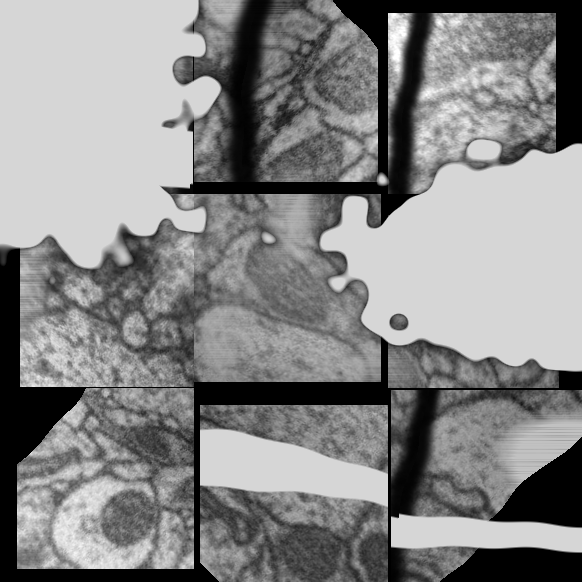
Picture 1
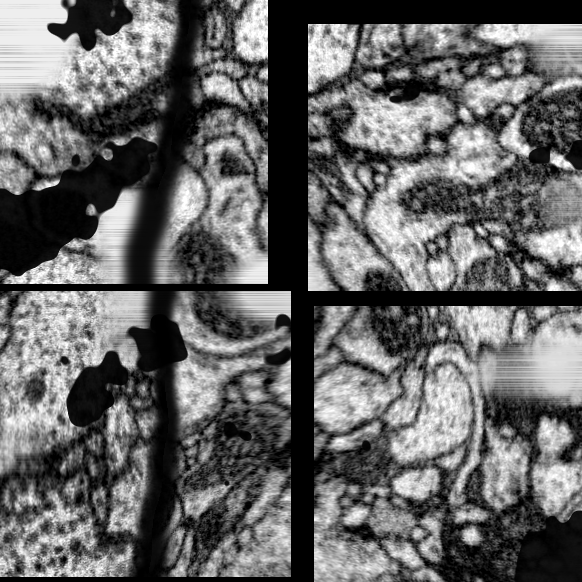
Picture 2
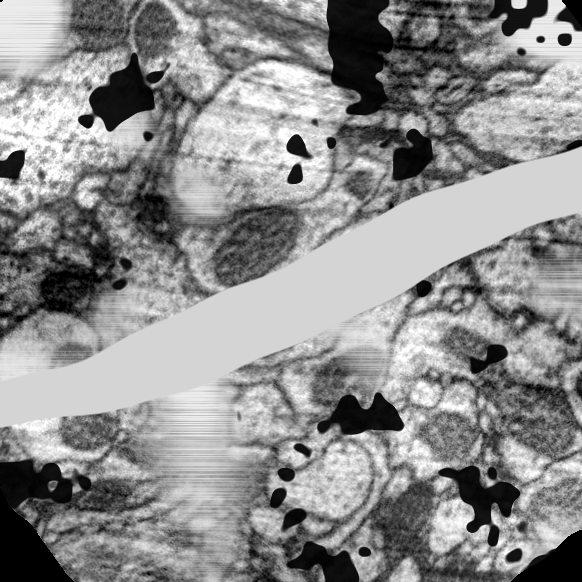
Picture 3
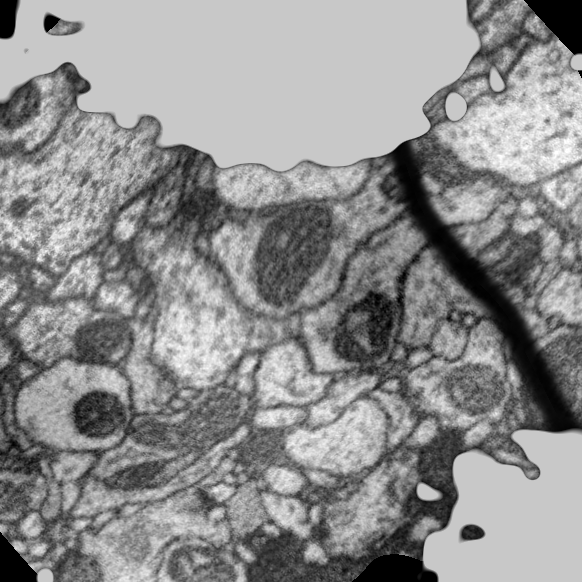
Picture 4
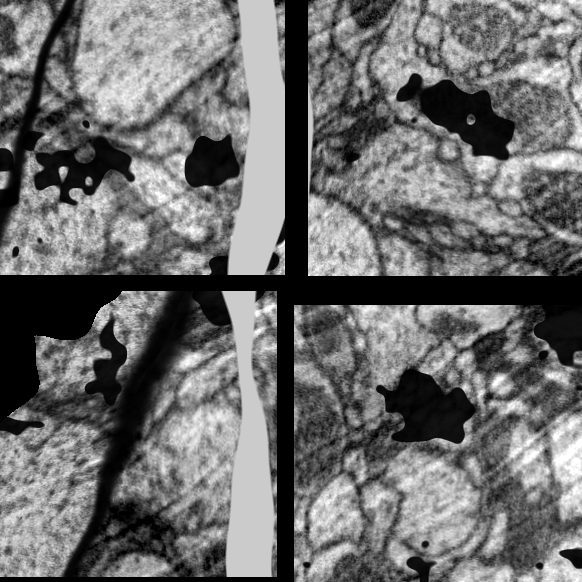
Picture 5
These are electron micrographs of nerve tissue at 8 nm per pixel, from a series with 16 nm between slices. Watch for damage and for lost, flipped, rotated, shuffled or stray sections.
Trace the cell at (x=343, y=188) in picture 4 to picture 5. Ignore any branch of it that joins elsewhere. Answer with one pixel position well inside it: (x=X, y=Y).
(x=150, y=26)

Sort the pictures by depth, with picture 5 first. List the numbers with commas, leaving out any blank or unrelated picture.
5, 1, 2, 3, 4

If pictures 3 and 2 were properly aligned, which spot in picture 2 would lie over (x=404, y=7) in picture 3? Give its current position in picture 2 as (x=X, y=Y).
(x=171, y=13)

